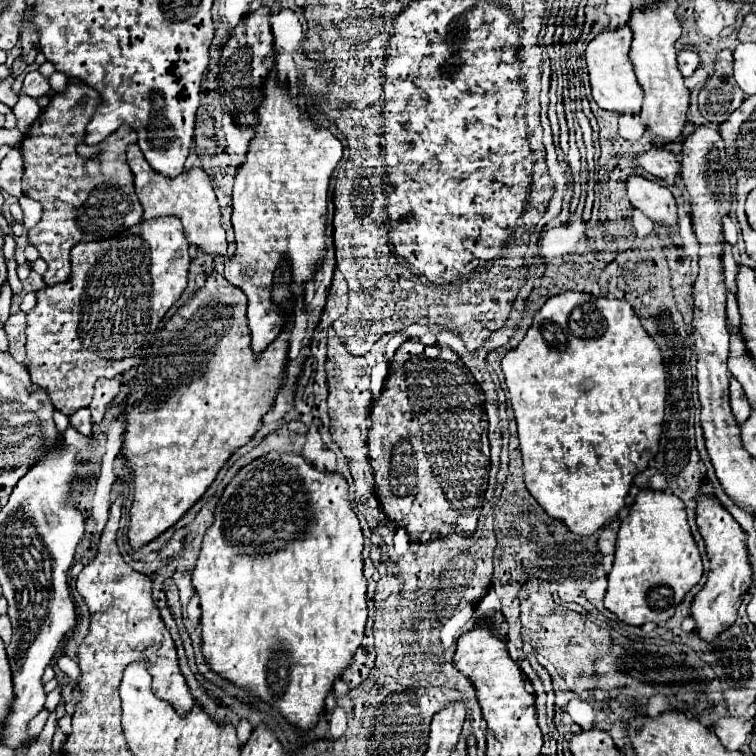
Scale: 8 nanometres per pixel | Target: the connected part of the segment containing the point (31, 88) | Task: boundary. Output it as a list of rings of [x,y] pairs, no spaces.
[[[36,70],[36,72],[28,72],[28,74],[26,74],[24,86],[22,86],[22,92],[20,92],[20,94],[30,94],[32,98],[40,98],[40,96],[44,96],[48,90],[50,90],[48,80]]]

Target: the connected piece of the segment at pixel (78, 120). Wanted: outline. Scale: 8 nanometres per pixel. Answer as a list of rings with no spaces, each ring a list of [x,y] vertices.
[[[70,80],[68,90],[52,98],[50,106],[22,140],[22,192],[44,206],[42,220],[34,230],[28,230],[28,242],[38,248],[40,258],[48,264],[42,276],[46,286],[68,280],[72,246],[112,238],[142,220],[142,206],[134,194],[134,178],[126,164],[126,148],[138,140],[138,134],[128,126],[120,126],[110,138],[98,144],[102,148],[100,156],[86,160],[76,154],[76,144],[84,142],[86,124],[98,106],[100,96],[96,90]]]

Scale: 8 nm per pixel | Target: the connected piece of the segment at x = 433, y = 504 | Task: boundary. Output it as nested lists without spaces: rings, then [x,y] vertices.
[[[404,342],[390,362],[386,386],[372,408],[370,420],[370,464],[374,468],[376,494],[386,516],[396,526],[406,528],[412,542],[424,540],[424,532],[430,538],[450,532],[474,536],[490,472],[488,416],[484,410],[484,392],[460,356],[442,346]]]

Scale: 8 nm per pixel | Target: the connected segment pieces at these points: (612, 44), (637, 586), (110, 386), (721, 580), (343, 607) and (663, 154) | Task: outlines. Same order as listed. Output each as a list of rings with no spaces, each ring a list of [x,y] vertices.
[[[624,26],[620,30],[604,30],[600,32],[586,48],[586,64],[590,74],[592,98],[602,110],[610,110],[616,114],[638,114],[642,102],[638,102],[638,80],[634,78],[634,68],[628,58],[632,34],[630,28]]]
[[[644,490],[636,496],[636,502],[630,508],[630,516],[620,526],[614,556],[616,560],[612,572],[608,574],[608,592],[604,598],[604,606],[606,610],[614,612],[622,622],[632,626],[642,626],[646,622],[660,624],[672,618],[676,606],[682,602],[686,592],[690,592],[690,588],[696,586],[702,578],[702,560],[688,526],[684,502],[674,494]]]
[[[100,378],[94,386],[94,396],[92,396],[92,404],[90,404],[90,412],[92,412],[92,422],[100,424],[104,418],[106,408],[112,404],[112,400],[118,396],[120,390],[120,382],[118,380],[110,380],[110,378]]]
[[[700,496],[698,498],[698,508],[696,508],[696,524],[698,530],[704,538],[706,544],[706,556],[710,558],[710,574],[708,574],[708,582],[706,586],[694,596],[692,602],[692,610],[690,616],[696,622],[696,632],[702,640],[712,642],[718,638],[718,634],[722,634],[722,630],[728,630],[734,622],[736,622],[736,614],[738,614],[738,606],[744,598],[744,594],[748,592],[750,584],[752,584],[752,566],[748,562],[748,548],[746,548],[746,532],[740,528],[740,524],[722,508],[722,504],[716,498],[708,498],[708,496]]]
[[[270,452],[248,466],[244,466],[236,478],[224,490],[218,506],[214,524],[206,530],[202,552],[198,564],[192,572],[192,586],[200,598],[202,608],[202,656],[208,662],[208,668],[222,676],[224,680],[248,690],[252,696],[260,698],[262,702],[270,704],[278,710],[290,724],[296,726],[298,732],[308,732],[318,724],[318,716],[324,710],[326,696],[332,692],[336,678],[342,678],[346,668],[352,664],[352,658],[364,638],[366,626],[366,578],[362,574],[362,550],[364,550],[364,536],[356,514],[348,502],[348,484],[336,472],[320,472],[304,462],[302,456],[296,454],[278,454]]]
[[[650,148],[646,154],[638,156],[636,162],[654,178],[660,178],[664,182],[668,182],[670,186],[676,182],[676,176],[680,172],[680,162],[678,158],[668,152],[668,150],[660,150],[660,148]]]

